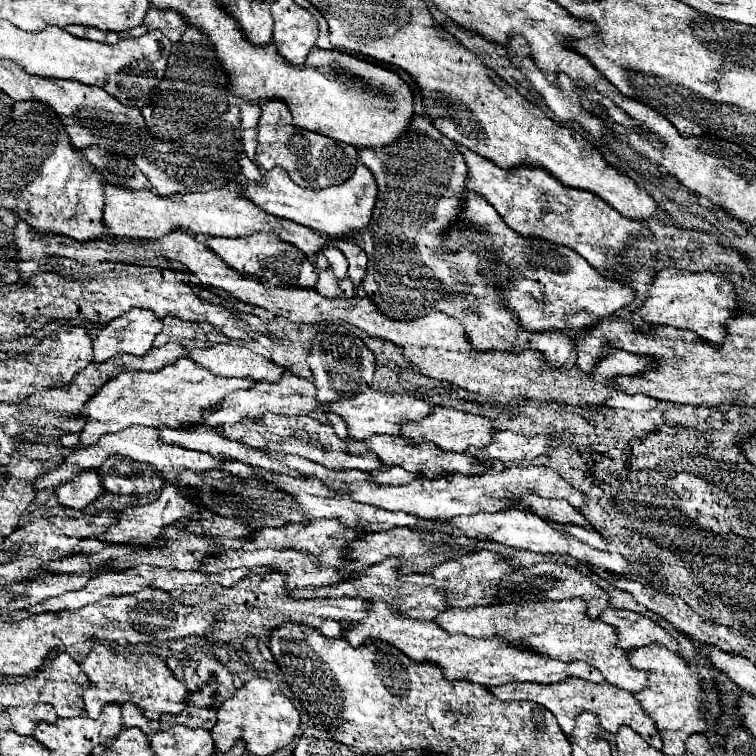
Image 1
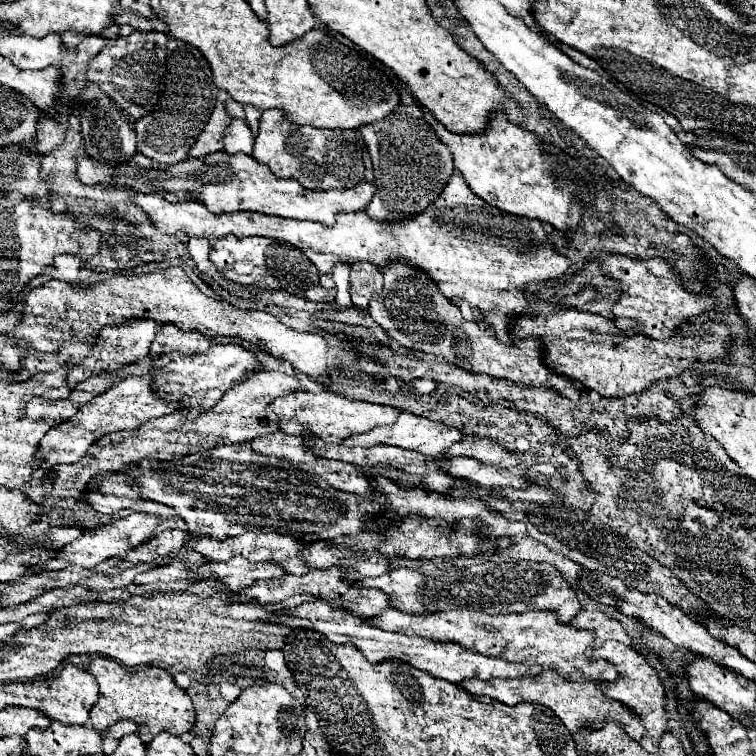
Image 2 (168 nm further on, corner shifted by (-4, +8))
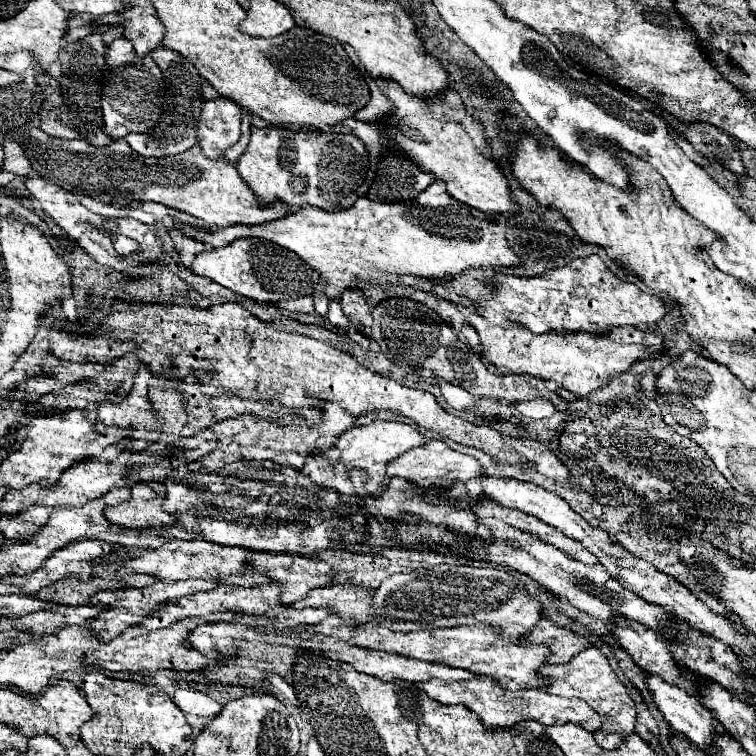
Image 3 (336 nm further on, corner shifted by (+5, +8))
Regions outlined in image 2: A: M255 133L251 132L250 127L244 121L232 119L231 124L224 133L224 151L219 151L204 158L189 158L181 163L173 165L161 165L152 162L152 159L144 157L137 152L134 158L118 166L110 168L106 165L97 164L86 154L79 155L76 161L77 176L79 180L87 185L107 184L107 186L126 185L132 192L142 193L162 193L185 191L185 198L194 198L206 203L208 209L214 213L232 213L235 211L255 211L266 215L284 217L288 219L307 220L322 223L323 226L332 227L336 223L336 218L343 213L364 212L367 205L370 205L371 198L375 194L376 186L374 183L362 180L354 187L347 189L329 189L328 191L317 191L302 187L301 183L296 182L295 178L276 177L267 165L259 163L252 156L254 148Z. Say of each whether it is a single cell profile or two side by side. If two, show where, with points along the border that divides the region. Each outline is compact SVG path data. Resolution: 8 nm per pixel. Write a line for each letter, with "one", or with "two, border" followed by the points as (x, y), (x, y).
A: two, border (223, 151), (228, 154), (243, 152), (251, 156)

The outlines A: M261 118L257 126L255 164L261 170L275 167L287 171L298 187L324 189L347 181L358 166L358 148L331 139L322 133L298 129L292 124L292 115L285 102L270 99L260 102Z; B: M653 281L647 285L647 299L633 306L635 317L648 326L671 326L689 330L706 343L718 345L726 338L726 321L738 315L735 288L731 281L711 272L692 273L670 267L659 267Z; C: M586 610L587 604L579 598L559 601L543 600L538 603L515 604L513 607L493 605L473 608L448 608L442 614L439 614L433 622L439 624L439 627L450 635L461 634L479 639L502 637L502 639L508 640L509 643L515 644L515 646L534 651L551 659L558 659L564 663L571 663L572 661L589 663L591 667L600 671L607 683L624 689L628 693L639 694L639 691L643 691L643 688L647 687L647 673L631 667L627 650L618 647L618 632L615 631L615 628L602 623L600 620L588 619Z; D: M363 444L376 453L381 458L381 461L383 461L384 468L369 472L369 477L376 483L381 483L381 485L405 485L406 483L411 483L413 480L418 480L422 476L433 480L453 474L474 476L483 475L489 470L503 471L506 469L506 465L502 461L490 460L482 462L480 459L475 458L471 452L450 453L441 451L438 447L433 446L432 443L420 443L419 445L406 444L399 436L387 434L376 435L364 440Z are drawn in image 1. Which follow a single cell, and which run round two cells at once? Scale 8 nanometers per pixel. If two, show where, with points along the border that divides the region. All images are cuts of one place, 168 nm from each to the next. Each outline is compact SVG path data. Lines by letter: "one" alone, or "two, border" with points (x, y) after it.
A: one
B: one
C: one
D: two, border (385, 467), (397, 465), (420, 476)

